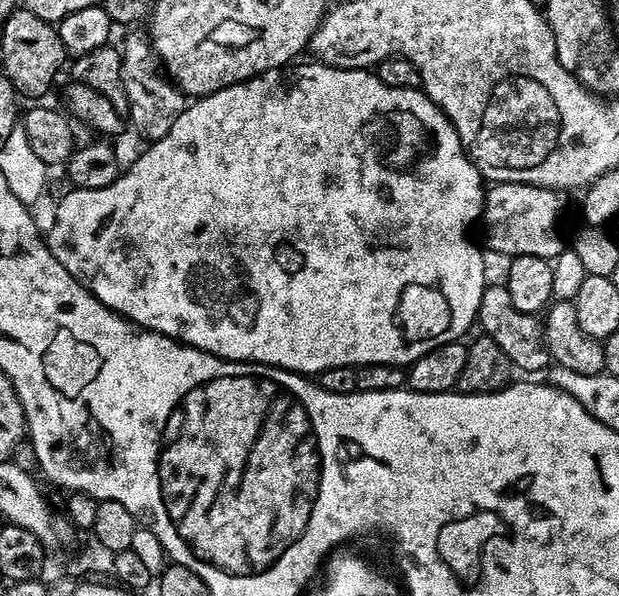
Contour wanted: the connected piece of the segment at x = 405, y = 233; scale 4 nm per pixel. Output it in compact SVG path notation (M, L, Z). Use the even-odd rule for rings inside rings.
M311 62L312 64L293 63L281 69L271 68L263 72L261 76L251 76L249 80L243 80L241 84L235 84L229 88L218 90L209 96L199 97L195 102L189 103L182 114L170 126L170 134L166 134L160 140L151 141L148 149L133 162L125 167L120 176L110 186L102 186L102 190L90 190L89 188L72 188L60 200L56 208L56 217L52 220L52 229L47 229L46 243L48 249L70 270L72 277L98 302L102 302L107 308L112 308L118 315L126 317L140 328L148 328L151 332L160 332L171 340L179 340L182 344L188 344L192 348L201 348L203 352L209 352L212 356L218 356L222 360L234 360L249 364L268 364L271 368L284 368L288 372L301 374L319 374L322 370L330 370L334 366L359 366L362 364L394 364L407 366L422 354L434 350L438 346L448 344L452 340L460 340L463 332L468 327L477 323L476 315L478 306L482 302L482 294L486 287L484 280L484 256L480 248L468 237L468 227L479 221L484 215L484 197L486 184L480 171L468 160L464 153L462 142L454 130L454 126L446 118L446 114L438 107L430 97L420 88L395 88L386 86L376 76L375 71L363 68L331 68L328 64Z

